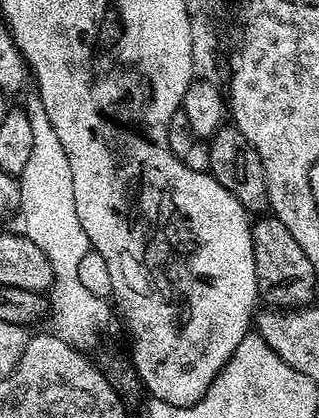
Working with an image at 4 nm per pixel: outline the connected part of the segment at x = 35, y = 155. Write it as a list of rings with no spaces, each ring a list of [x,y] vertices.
[[[34,108],[27,109],[32,124],[33,144],[28,162],[18,178],[19,216],[23,221],[21,227],[24,236],[45,252],[55,272],[55,283],[49,290],[49,317],[57,318],[59,313],[63,313],[59,305],[79,305],[79,297],[89,292],[79,279],[75,279],[78,277],[79,262],[90,251],[91,244],[77,218],[73,175],[70,174],[61,139],[57,139],[57,131],[53,131],[53,123],[49,123],[49,115],[45,115],[43,108]]]

